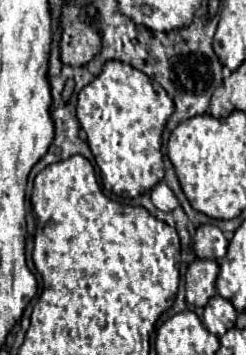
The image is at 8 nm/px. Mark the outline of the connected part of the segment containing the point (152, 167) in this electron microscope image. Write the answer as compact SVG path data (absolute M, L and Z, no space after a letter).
M117 60L107 62L103 72L79 92L77 118L79 118L81 128L87 132L87 144L95 156L95 162L101 170L103 186L107 190L123 198L139 198L147 194L157 182L163 180L161 134L173 110L175 110L173 100L157 82L153 82L147 74L133 68L131 64L117 62Z

